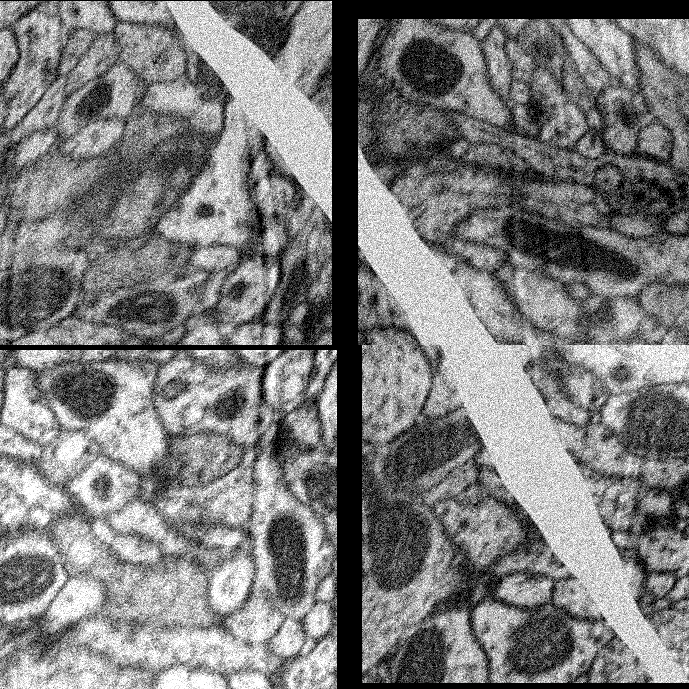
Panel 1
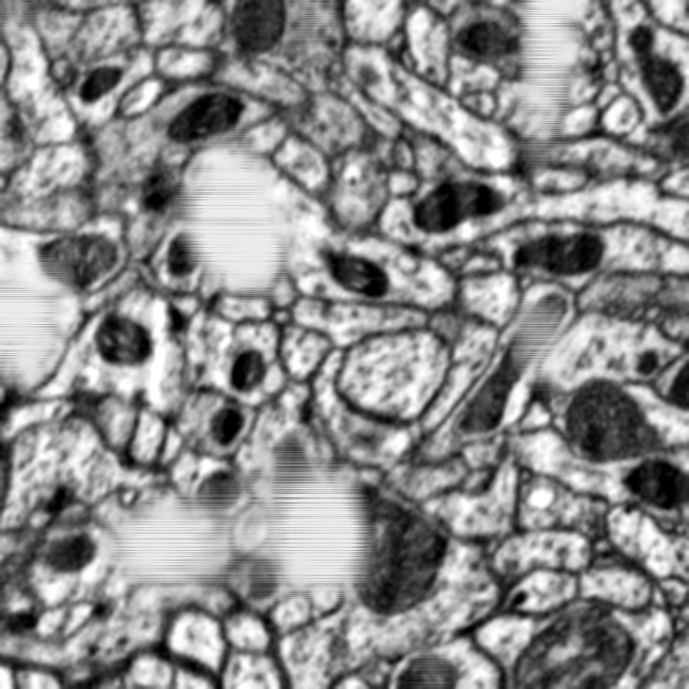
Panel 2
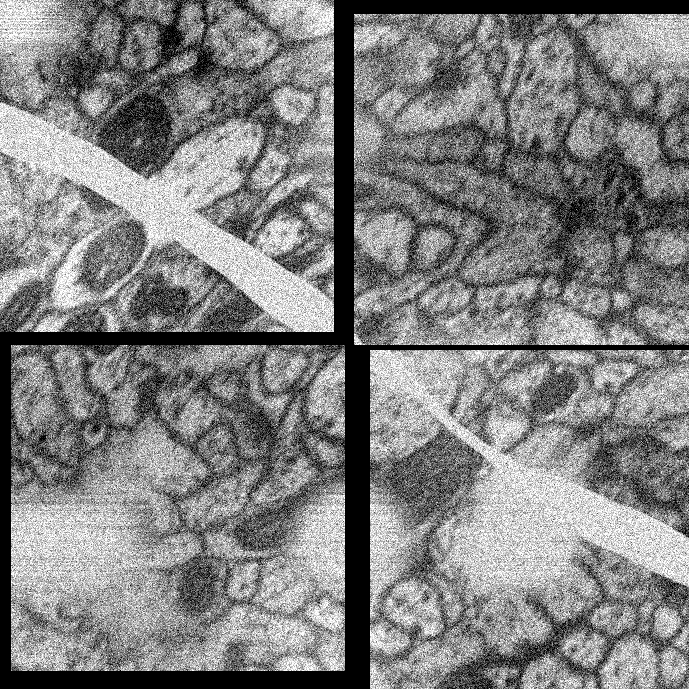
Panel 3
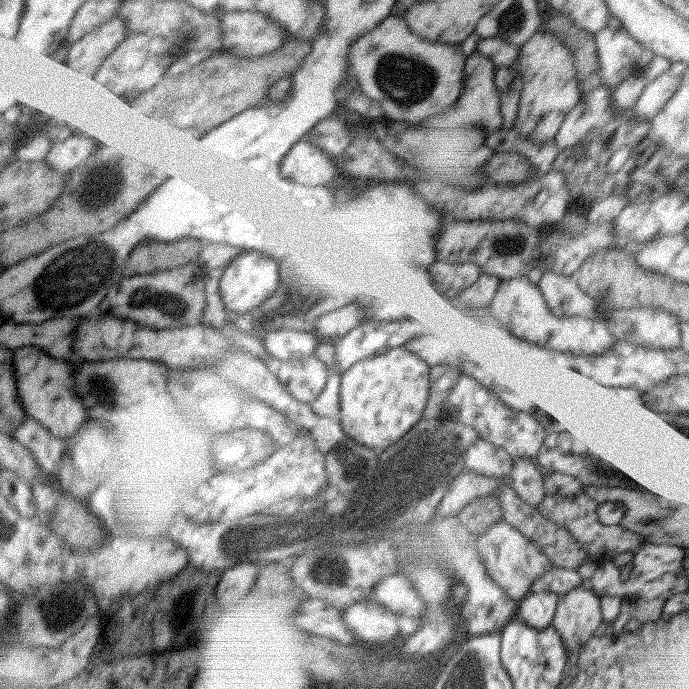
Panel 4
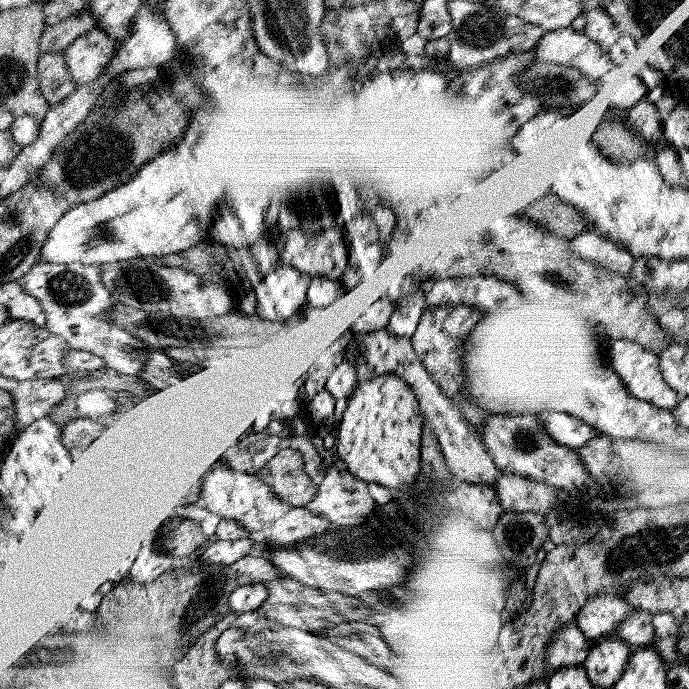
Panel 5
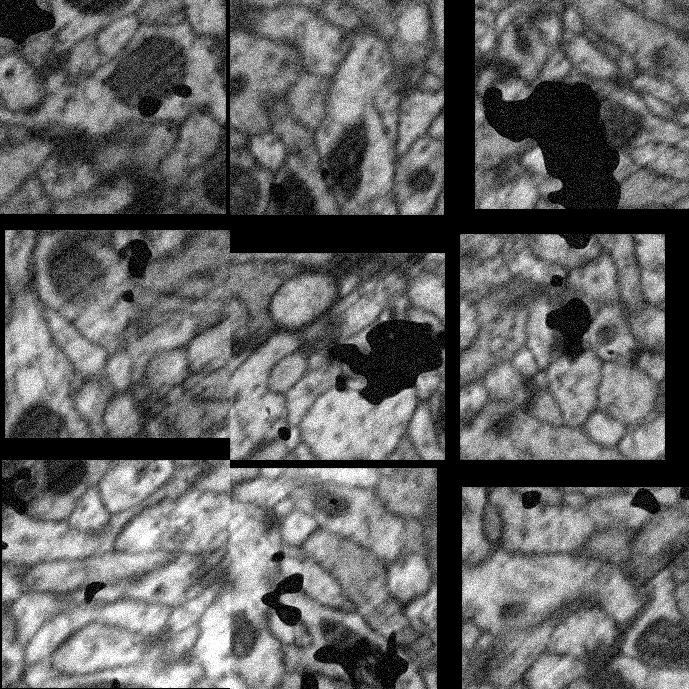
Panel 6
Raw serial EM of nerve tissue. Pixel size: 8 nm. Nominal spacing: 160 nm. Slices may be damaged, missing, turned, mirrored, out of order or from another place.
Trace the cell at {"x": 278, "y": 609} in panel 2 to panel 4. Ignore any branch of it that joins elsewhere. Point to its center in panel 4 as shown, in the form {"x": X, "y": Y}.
{"x": 319, "y": 620}

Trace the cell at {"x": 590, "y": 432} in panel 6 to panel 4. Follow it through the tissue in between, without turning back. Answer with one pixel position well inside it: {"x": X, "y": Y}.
{"x": 375, "y": 623}

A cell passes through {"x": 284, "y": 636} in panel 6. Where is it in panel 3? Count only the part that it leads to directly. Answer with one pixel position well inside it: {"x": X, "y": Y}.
{"x": 611, "y": 375}

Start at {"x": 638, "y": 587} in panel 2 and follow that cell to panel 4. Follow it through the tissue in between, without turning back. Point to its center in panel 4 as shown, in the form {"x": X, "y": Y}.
{"x": 578, "y": 615}

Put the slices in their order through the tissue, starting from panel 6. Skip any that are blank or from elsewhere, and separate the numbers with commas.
6, 5, 3, 4, 1, 2

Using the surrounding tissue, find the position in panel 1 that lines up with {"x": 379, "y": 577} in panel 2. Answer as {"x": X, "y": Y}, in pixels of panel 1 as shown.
{"x": 387, "y": 563}

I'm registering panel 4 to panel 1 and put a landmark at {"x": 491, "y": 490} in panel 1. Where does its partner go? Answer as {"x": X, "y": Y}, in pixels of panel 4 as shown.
{"x": 494, "y": 496}

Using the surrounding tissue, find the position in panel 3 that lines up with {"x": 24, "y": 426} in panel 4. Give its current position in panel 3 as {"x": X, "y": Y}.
{"x": 50, "y": 428}

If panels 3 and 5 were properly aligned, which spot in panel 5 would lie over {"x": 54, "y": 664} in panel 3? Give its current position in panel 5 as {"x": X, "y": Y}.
{"x": 78, "y": 642}

